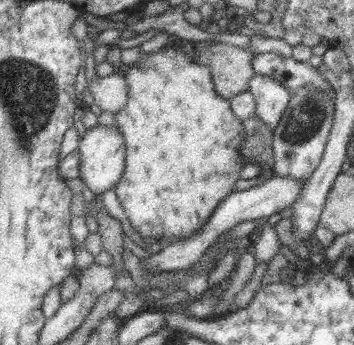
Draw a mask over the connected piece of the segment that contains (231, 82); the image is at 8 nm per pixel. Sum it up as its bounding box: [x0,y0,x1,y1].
[194,42,253,99]

